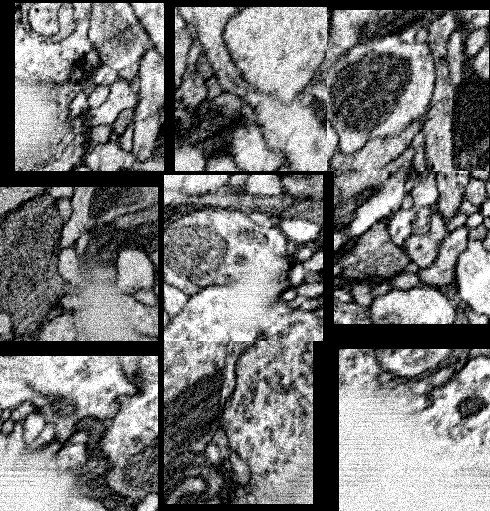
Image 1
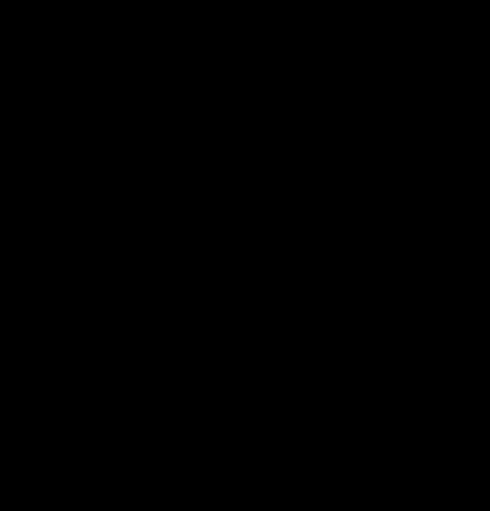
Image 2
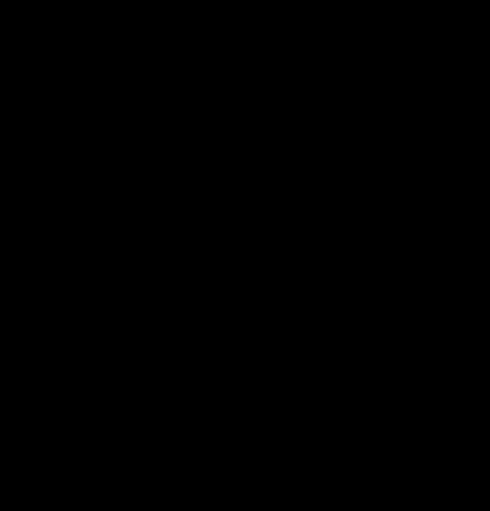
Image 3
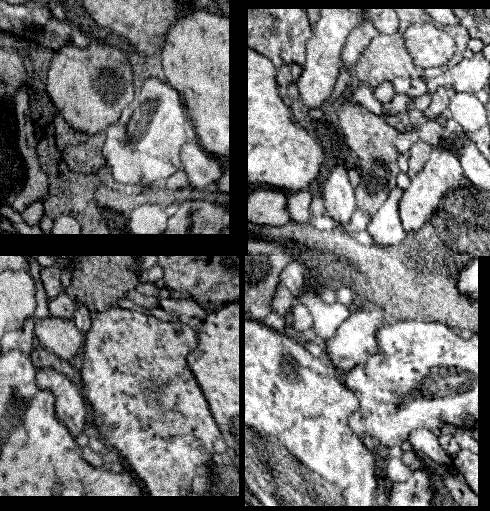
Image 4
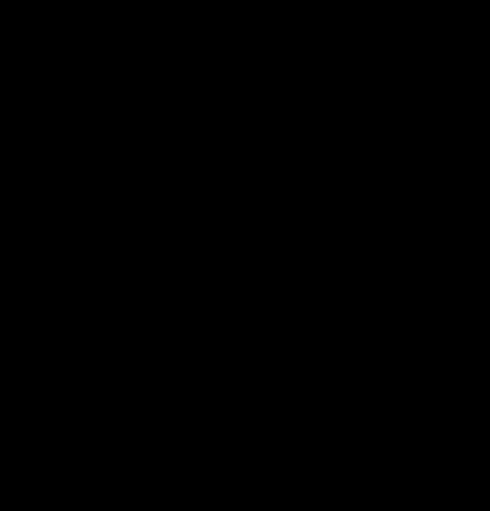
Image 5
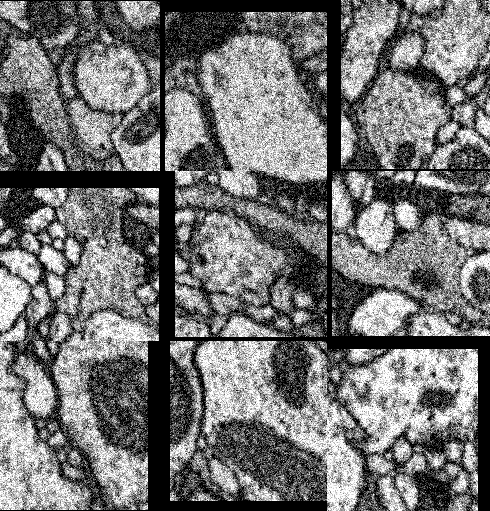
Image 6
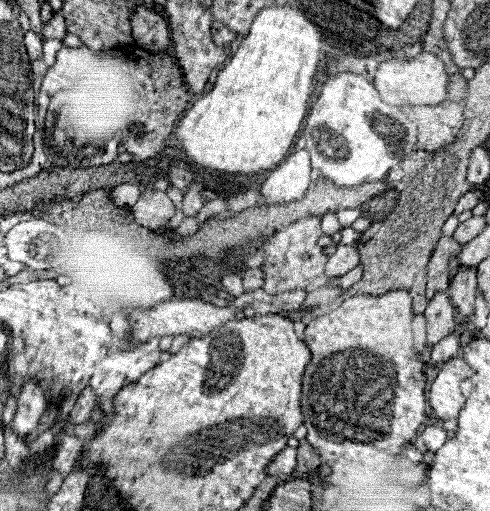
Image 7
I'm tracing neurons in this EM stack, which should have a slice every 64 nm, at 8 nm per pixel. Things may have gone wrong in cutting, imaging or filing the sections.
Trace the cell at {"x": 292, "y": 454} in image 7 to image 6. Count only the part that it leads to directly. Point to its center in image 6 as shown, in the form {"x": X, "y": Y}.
{"x": 223, "y": 478}

